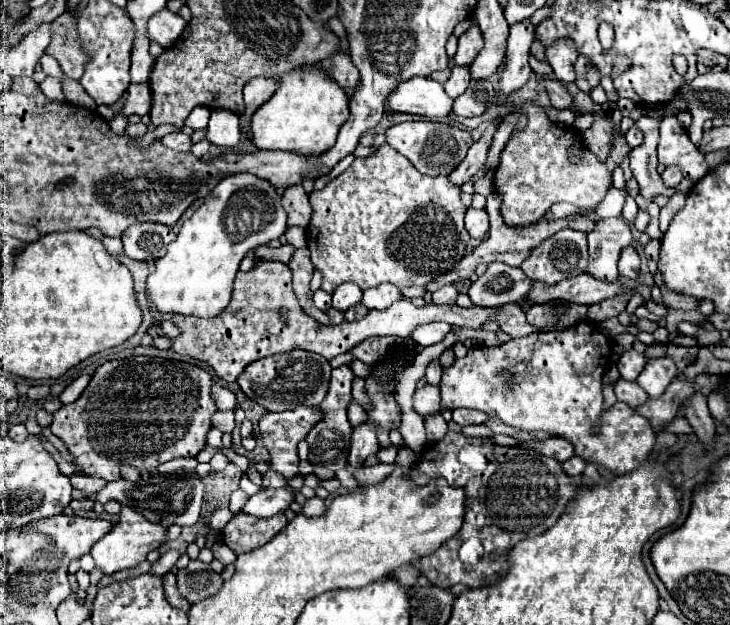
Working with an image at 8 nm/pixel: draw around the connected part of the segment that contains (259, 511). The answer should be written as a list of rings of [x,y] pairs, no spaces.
[[[289,487],[261,489],[259,493],[255,493],[247,499],[241,513],[247,513],[253,517],[271,517],[279,511],[285,511],[289,507],[289,503],[293,501],[293,495],[295,493]]]

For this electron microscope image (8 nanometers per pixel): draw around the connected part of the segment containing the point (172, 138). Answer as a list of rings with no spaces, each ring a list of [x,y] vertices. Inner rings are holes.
[[[177,131],[177,133],[169,133],[169,135],[165,135],[163,139],[161,139],[161,143],[165,145],[165,147],[171,147],[171,149],[175,149],[175,151],[189,151],[191,149],[191,137],[187,135],[187,133],[183,133],[183,131]]]

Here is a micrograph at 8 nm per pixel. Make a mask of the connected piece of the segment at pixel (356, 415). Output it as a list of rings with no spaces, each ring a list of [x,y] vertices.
[[[351,401],[349,403],[349,409],[347,409],[347,417],[349,417],[351,425],[355,427],[355,425],[359,425],[365,419],[365,409],[357,401]]]

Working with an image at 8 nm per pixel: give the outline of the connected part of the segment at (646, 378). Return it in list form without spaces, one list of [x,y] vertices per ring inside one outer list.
[[[669,357],[649,359],[637,379],[637,385],[649,397],[659,397],[667,389],[667,385],[671,383],[671,379],[675,375],[677,375],[677,367],[675,367],[673,359],[669,359]]]

